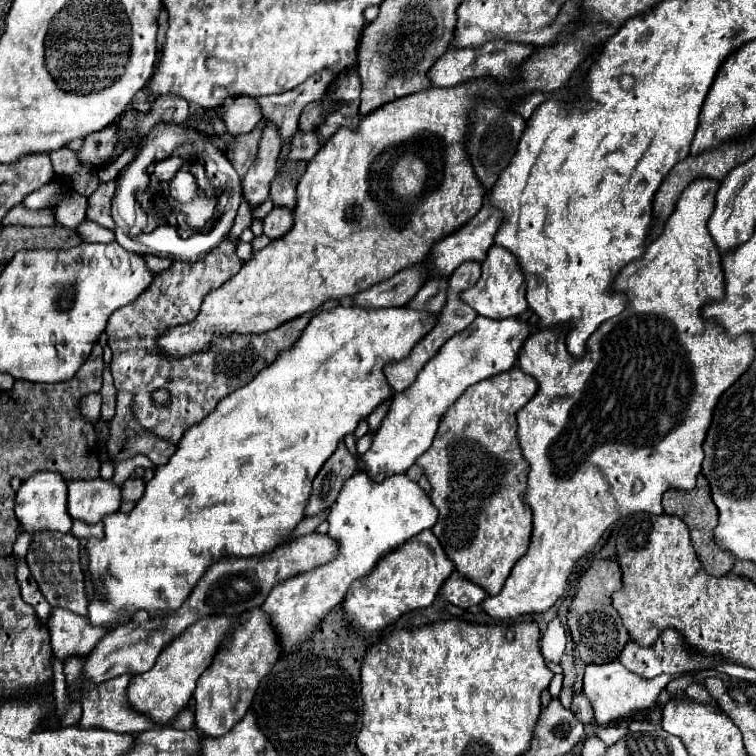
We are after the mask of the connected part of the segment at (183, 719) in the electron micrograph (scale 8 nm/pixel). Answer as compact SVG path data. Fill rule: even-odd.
M183 710L183 712L177 716L177 720L175 720L173 724L169 724L169 726L173 726L173 728L189 728L189 726L193 726L193 724L195 724L193 712L191 712L191 710Z

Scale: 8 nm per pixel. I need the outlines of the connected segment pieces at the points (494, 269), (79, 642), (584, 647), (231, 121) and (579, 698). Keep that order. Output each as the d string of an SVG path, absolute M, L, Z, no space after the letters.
M491 246L487 252L485 262L481 264L481 280L471 286L465 294L461 294L465 298L465 302L477 310L481 316L487 318L509 318L509 316L521 316L527 310L527 300L525 300L525 276L519 268L517 258L503 246Z
M53 608L49 632L53 654L65 662L71 656L87 656L107 630L91 626L87 618L77 616L71 610Z
M595 560L579 578L577 594L567 616L567 626L571 630L579 658L587 664L605 664L617 660L623 646L629 642L629 632L625 630L619 612L611 604L613 592L617 592L621 586L621 568L615 560Z
M237 94L237 96L225 98L221 102L221 110L223 110L221 118L227 126L227 132L233 136L251 132L263 118L257 100L247 94Z
M583 692L573 696L573 702L571 702L571 712L573 712L573 714L577 716L577 720L579 720L579 722L583 722L583 724L593 722L593 708L591 708L589 698L587 698Z

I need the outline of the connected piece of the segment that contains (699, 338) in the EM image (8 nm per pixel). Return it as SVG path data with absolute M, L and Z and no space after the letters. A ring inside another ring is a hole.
M697 178L693 180L681 194L681 198L675 204L673 214L669 216L669 220L665 222L665 228L661 232L661 236L657 240L653 240L645 254L639 260L629 262L615 278L613 282L613 290L619 294L627 296L627 306L625 310L603 322L591 336L585 348L585 354L581 358L575 358L569 354L567 344L565 344L565 326L551 326L547 330L539 330L535 332L523 346L523 352L519 356L519 368L531 376L537 378L539 382L539 390L535 394L535 398L517 414L517 422L519 422L519 442L523 448L523 454L527 458L527 462L531 464L531 472L529 472L529 488L525 494L525 500L529 502L529 494L531 494L531 510L533 510L533 536L531 536L531 546L527 550L527 554L517 562L517 566L511 570L503 590L495 596L487 596L481 602L481 608L491 616L491 618L517 618L523 614L533 614L533 612L545 612L549 610L565 592L567 588L567 578L573 572L575 562L585 556L587 552L593 550L593 546L597 544L597 540L601 538L601 534L607 530L609 524L613 524L615 520L633 514L633 512L651 512L651 514L663 514L661 506L661 496L665 490L669 488L679 488L679 490L693 490L697 474L701 472L701 462L703 462L703 440L705 434L709 430L709 422L713 416L713 408L719 400L719 396L751 366L753 362L753 354L755 354L755 344L751 334L741 334L737 338L729 338L725 334L725 330L721 326L717 326L715 322L707 322L701 318L701 310L707 302L711 300L721 300L723 298L723 268L719 264L721 254L717 250L717 246L713 244L713 238L707 230L707 222L709 216L713 214L715 208L715 194L719 190L721 182L713 180L713 178Z

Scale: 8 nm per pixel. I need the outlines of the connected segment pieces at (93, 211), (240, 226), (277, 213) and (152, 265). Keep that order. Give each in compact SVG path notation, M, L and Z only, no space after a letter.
M111 180L111 182L105 182L105 184L99 184L99 188L89 196L89 204L87 204L87 218L101 224L101 226L107 226L107 228L113 228L113 218L111 218L111 198L115 194L115 188L117 188L117 182Z
M243 200L243 204L239 206L239 212L237 212L237 218L235 218L235 224L233 224L229 236L231 236L233 240L239 240L239 234L241 234L245 228L249 228L249 226L251 226L251 208L249 208L249 204Z
M273 208L267 218L263 220L263 232L269 240L277 240L285 236L293 226L293 212L291 210L279 210Z
M143 256L143 260L145 260L147 268L149 268L153 274L157 274L157 272L163 272L163 270L171 268L171 260L169 260L169 258L159 258L159 256Z

